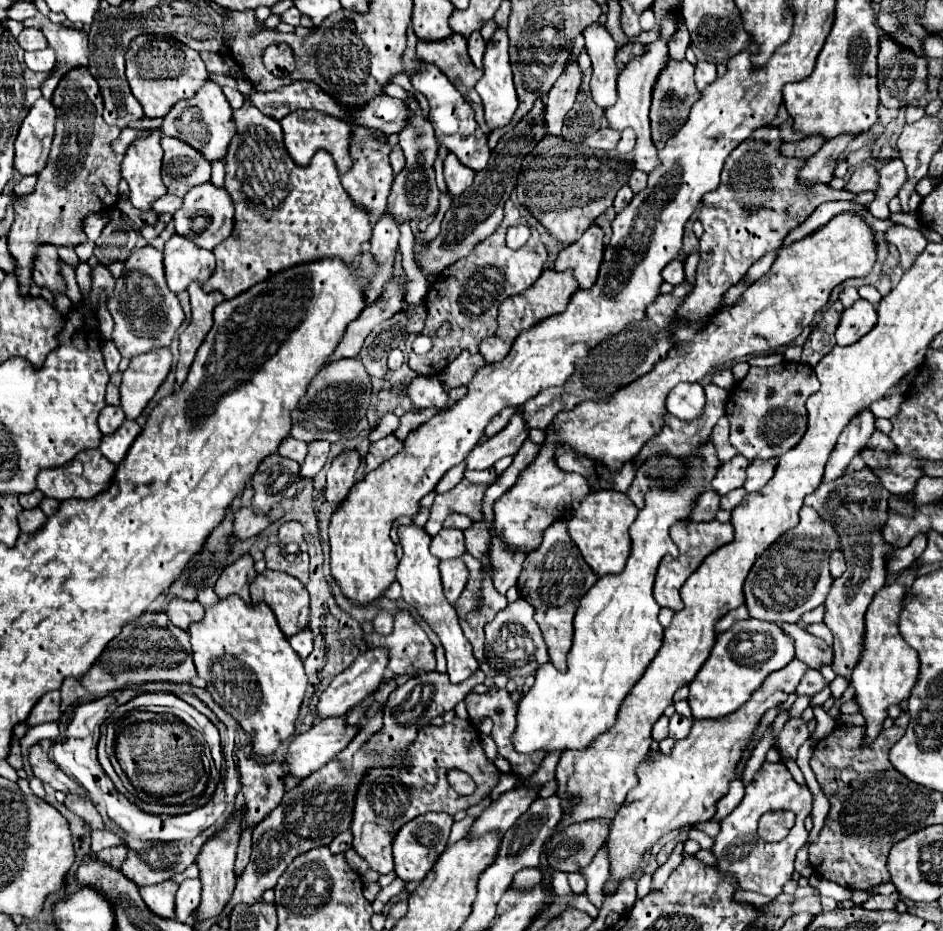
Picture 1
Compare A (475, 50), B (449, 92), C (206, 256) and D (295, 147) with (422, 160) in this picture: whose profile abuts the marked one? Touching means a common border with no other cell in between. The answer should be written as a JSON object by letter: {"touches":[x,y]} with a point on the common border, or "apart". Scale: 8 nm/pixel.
{"A":"apart","B":{"touches":[433,131]},"C":"apart","D":"apart"}

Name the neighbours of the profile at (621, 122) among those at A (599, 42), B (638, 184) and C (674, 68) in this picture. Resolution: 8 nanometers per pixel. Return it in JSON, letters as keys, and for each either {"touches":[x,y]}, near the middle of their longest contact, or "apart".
{"A":{"touches":[616,92]},"B":{"touches":[639,170]},"C":{"touches":[650,106]}}

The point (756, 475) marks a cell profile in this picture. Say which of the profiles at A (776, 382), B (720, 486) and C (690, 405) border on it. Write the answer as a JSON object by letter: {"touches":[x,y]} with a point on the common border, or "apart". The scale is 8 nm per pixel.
{"A":{"touches":[763,460]},"B":{"touches":[746,474]},"C":"apart"}

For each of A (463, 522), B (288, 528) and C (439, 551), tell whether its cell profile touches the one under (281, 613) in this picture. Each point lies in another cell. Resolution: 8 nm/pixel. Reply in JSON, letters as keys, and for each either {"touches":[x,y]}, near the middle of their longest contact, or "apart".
{"A":"apart","B":"apart","C":"apart"}

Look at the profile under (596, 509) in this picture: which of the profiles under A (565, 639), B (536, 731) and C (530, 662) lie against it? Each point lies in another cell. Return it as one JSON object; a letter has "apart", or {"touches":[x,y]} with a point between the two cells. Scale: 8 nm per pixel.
{"A":{"touches":[579,550]},"B":{"touches":[629,550]},"C":"apart"}

